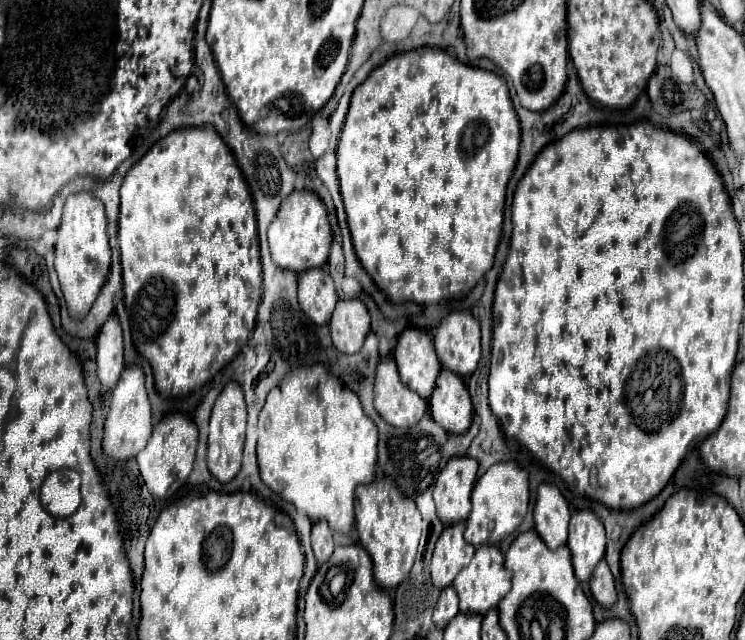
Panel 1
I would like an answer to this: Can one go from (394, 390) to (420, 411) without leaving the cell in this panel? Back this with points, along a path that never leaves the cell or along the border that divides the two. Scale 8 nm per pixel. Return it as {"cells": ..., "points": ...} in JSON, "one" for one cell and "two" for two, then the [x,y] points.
{"cells":"one","points":[[407,397]]}

